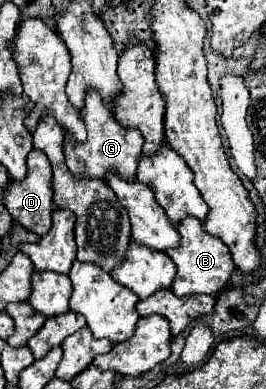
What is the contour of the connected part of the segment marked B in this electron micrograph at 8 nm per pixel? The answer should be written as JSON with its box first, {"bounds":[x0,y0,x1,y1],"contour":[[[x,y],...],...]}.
{"bounds":[166,218,234,296],"contour":[[[184,218],[178,224],[178,232],[180,232],[180,246],[178,248],[170,248],[166,250],[166,254],[172,258],[172,262],[176,264],[176,276],[172,282],[172,292],[176,296],[188,296],[188,294],[218,294],[230,280],[230,274],[234,272],[234,262],[230,256],[228,246],[220,240],[210,236],[204,228],[202,222],[198,218]]]}

